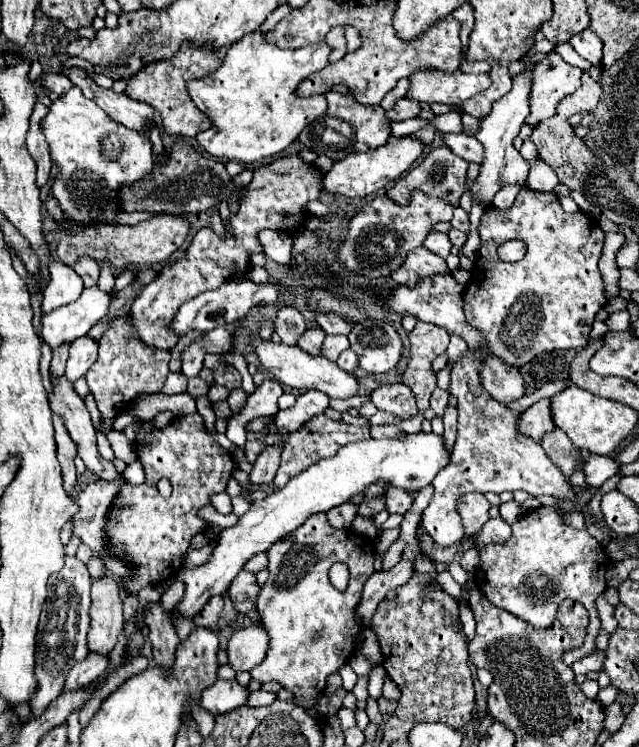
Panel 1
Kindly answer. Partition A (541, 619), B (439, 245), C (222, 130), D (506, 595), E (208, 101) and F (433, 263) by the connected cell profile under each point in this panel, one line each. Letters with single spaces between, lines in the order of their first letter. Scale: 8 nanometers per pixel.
A D
B
C E
F

